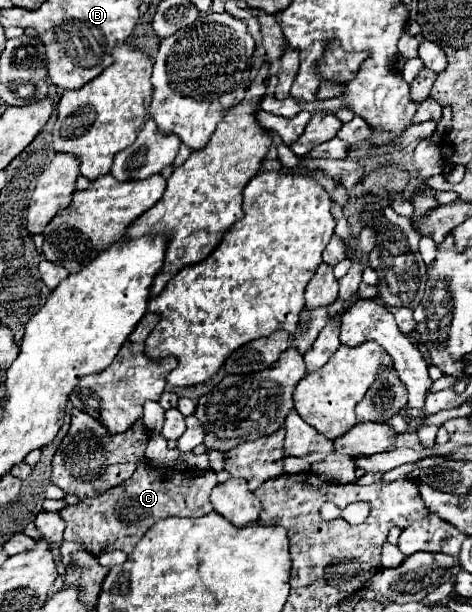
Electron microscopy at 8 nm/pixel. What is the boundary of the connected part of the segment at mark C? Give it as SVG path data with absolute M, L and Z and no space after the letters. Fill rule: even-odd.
M141 462L137 466L137 472L117 488L59 510L61 518L65 520L63 538L69 542L81 542L83 548L95 556L111 550L123 550L129 554L157 520L169 516L195 518L209 514L213 510L209 494L215 484L217 474L213 470L187 468L183 472L177 472L171 468L157 468Z

